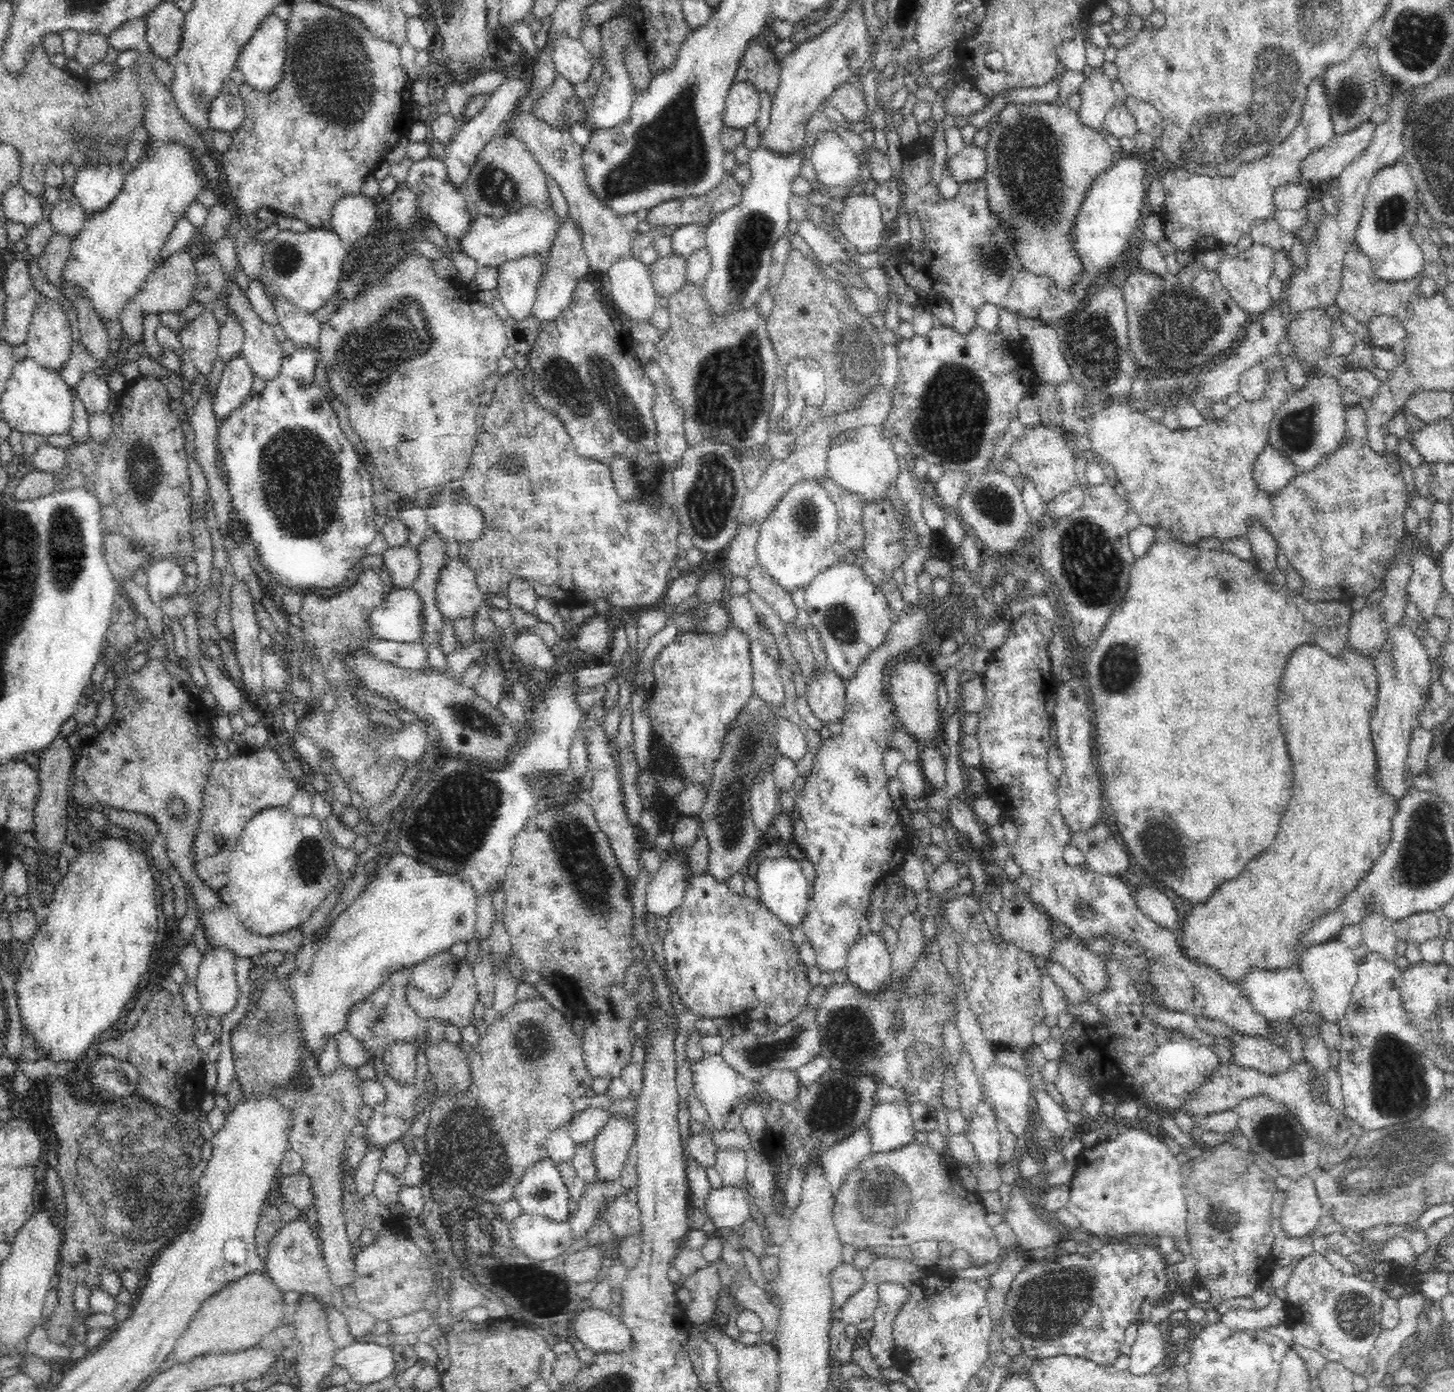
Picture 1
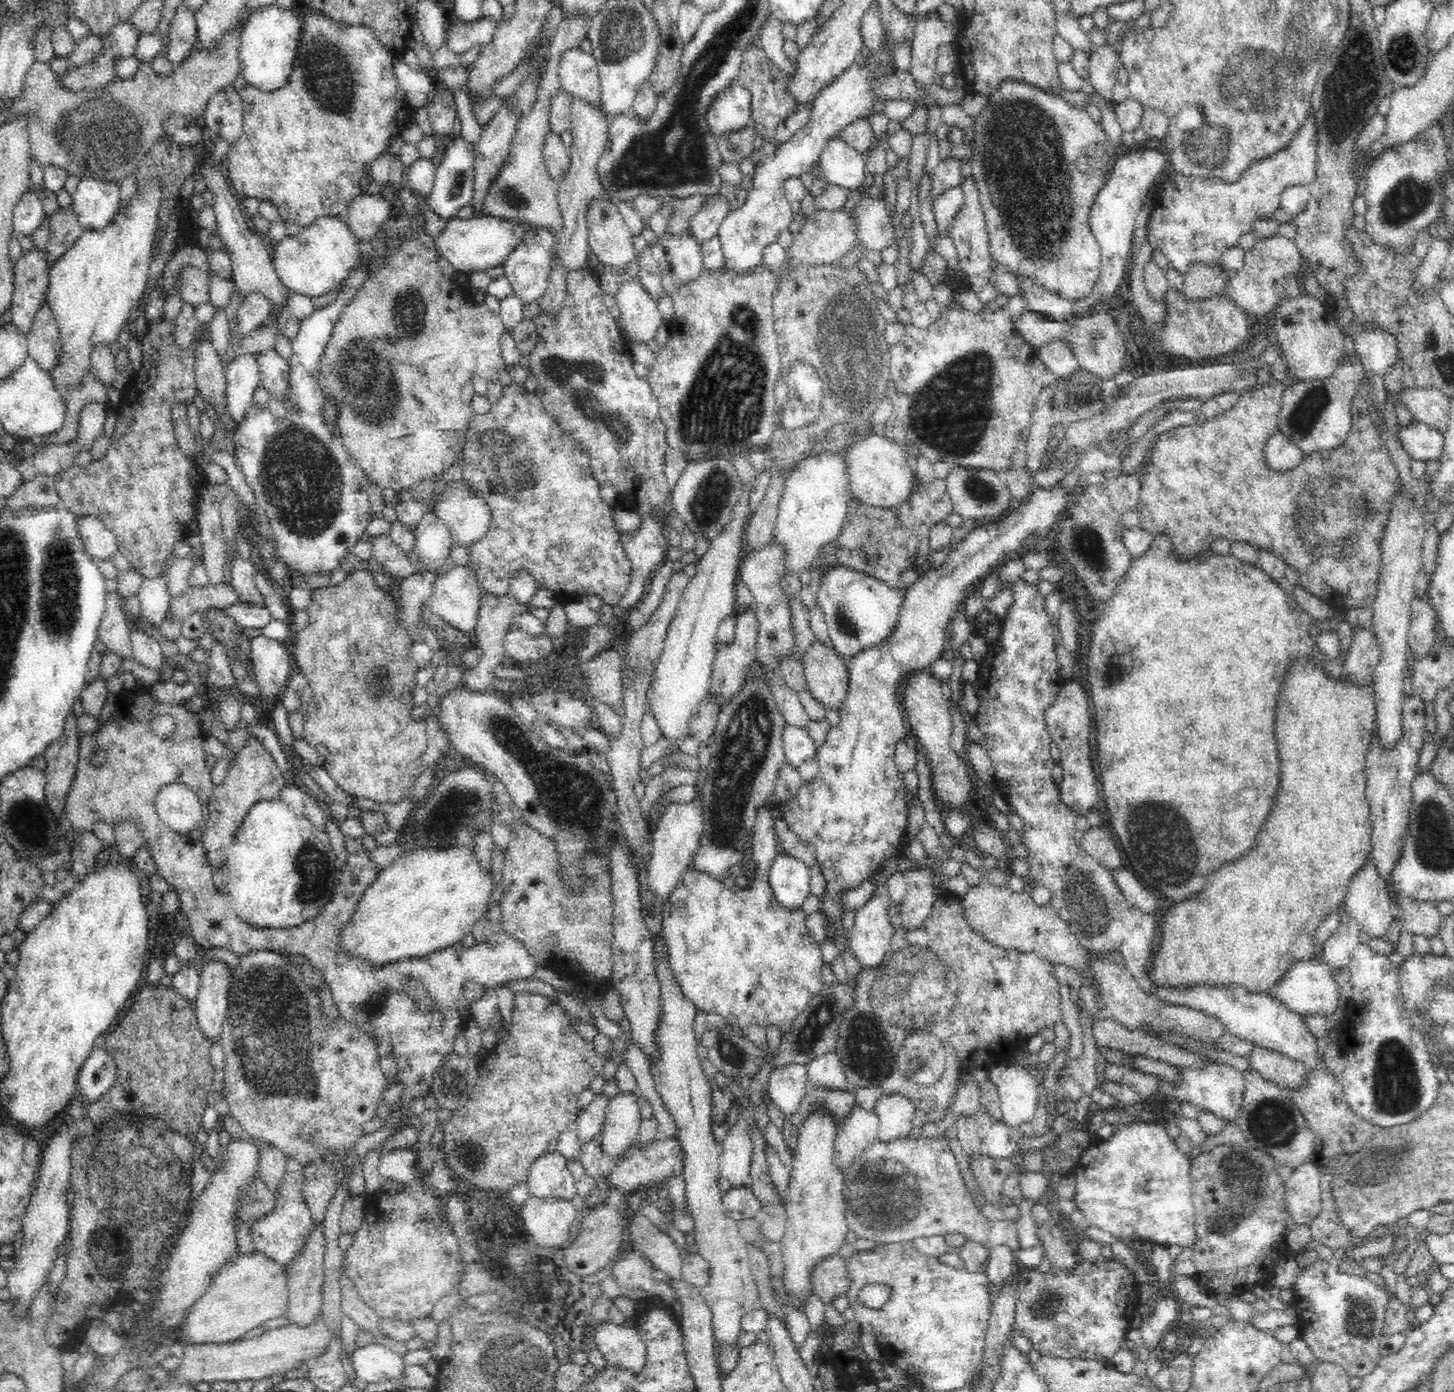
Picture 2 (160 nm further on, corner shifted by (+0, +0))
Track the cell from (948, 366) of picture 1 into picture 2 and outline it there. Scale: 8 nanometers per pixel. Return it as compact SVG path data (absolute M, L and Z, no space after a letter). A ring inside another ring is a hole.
M954 300L952 308L941 308L940 318L926 329L914 330L909 324L905 325L904 336L898 344L891 346L889 368L891 380L889 391L885 393L893 405L893 414L889 420L886 420L885 436L905 448L906 446L918 446L920 452L932 463L946 462L950 467L954 465L964 468L974 468L976 470L994 470L1006 473L1013 466L1011 461L1012 454L1018 452L1023 444L1020 443L1020 432L1026 433L1031 426L1031 414L1035 410L1036 398L1042 393L1042 390L1052 385L1056 380L1054 374L1050 373L1037 357L1037 349L1027 343L1018 333L1013 325L1014 321L1007 307L1000 307L998 310L986 312L971 313L966 311L960 304Z

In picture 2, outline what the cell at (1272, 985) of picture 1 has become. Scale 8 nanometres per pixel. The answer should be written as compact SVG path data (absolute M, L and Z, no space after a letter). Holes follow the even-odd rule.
M1313 958L1296 961L1280 981L1271 984L1267 989L1264 994L1296 1015L1318 1014L1330 1017L1339 1009L1339 989L1334 976L1331 976L1327 966L1319 964Z

